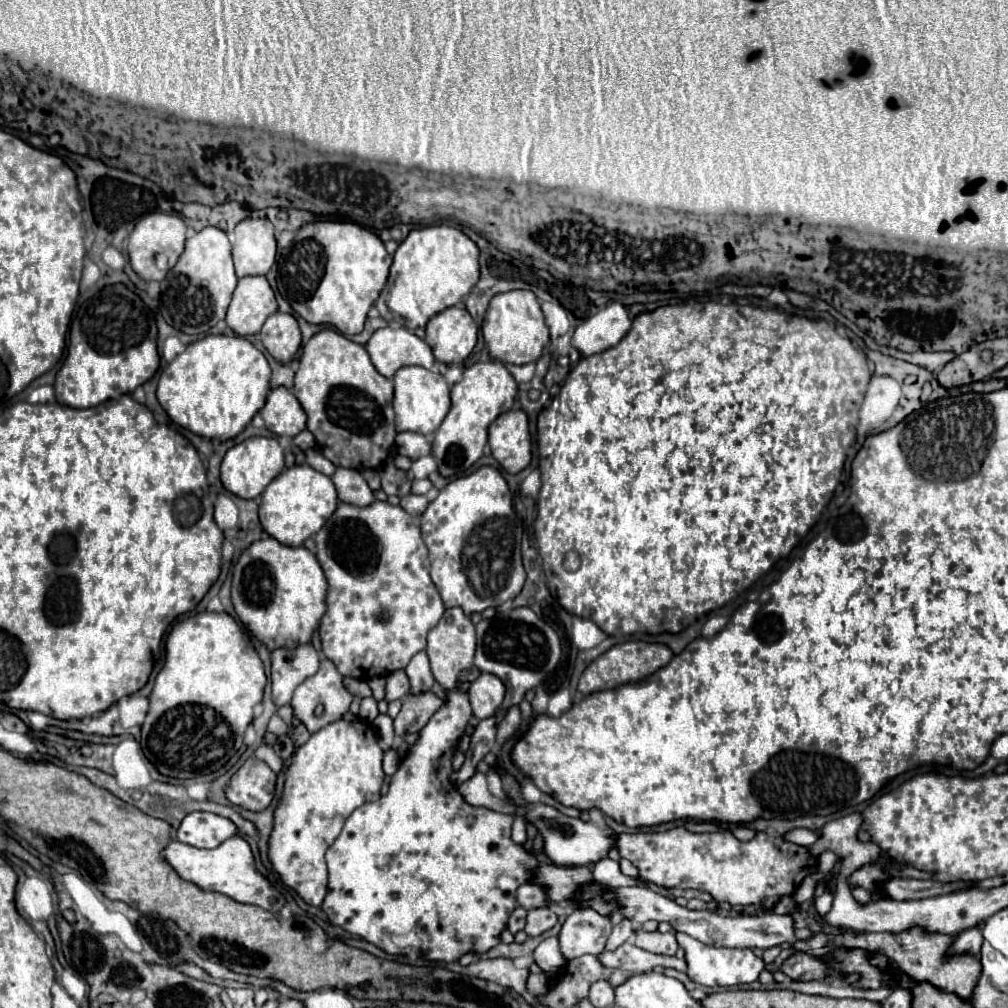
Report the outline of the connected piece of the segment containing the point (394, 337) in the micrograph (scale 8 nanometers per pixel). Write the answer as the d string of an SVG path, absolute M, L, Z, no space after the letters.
M406 327L378 329L366 343L366 349L378 373L388 379L392 379L400 367L420 365L430 369L436 361L426 341L416 337Z

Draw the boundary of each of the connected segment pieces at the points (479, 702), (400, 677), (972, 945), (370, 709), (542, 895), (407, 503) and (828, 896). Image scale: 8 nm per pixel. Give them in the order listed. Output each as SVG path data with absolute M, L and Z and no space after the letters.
M480 673L480 677L472 681L468 687L468 697L470 697L474 717L476 719L492 717L494 711L504 701L504 693L506 693L506 687L496 675Z
M398 669L398 671L388 675L388 679L386 679L386 701L402 699L408 691L410 691L410 683L408 683L404 669Z
M972 927L972 929L966 929L964 933L960 933L956 937L956 941L952 943L950 947L950 953L972 953L972 955L980 955L980 947L982 947L982 929L980 927Z
M364 697L362 703L360 703L360 713L358 717L366 723L372 723L378 715L378 707L376 707L376 699L374 697Z
M524 883L524 885L520 885L520 889L516 889L516 901L524 909L536 909L536 907L548 905L548 895L546 895L544 887Z
M404 495L402 499L400 499L400 507L404 509L404 511L408 511L412 517L418 517L418 515L422 515L424 511L426 511L426 507L428 507L428 499L426 499L426 495Z
M826 891L826 893L822 893L816 901L814 901L814 905L816 905L816 911L820 913L820 915L824 915L824 913L828 913L828 909L832 907L832 893L830 891Z

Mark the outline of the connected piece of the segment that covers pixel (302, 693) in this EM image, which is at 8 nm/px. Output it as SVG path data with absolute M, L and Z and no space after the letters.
M326 657L320 661L320 669L316 675L308 677L302 685L298 685L298 689L294 691L294 697L292 697L292 711L294 711L294 717L298 717L308 733L316 733L320 731L324 725L330 725L332 721L338 721L342 719L342 715L348 711L350 707L350 701L352 701L352 695L346 691L344 683L342 683L342 675L338 673L338 669L332 665L332 661L328 661Z

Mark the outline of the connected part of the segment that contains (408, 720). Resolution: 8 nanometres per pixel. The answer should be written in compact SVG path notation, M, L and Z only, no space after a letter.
M422 691L422 693L408 693L402 699L402 709L398 717L394 719L394 731L398 737L406 733L418 733L428 719L436 713L436 709L442 705L442 699L434 695L434 691Z

